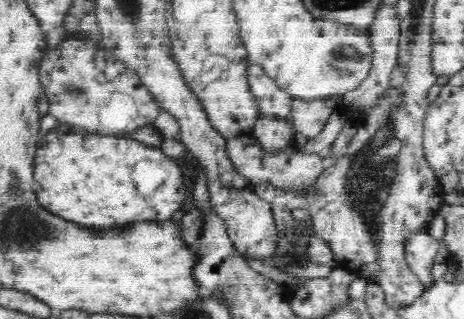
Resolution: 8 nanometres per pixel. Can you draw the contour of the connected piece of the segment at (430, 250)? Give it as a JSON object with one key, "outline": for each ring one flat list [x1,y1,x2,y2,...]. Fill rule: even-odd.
{"outline":[[420,232,413,235,406,244,406,262,418,279,424,284,426,290,436,285,433,279,432,269,434,259,438,255,442,241,432,237,428,232]]}

